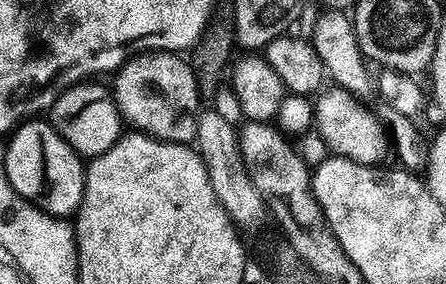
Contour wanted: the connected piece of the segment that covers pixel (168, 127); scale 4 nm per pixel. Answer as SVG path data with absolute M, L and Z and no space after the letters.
M143 52L131 56L114 75L112 93L125 121L135 131L162 142L190 144L198 137L198 85L191 63L178 52Z

